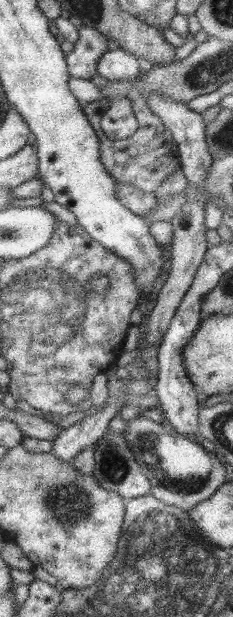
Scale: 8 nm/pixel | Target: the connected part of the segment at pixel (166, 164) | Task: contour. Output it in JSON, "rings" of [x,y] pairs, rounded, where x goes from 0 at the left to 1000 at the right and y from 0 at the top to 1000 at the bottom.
{"rings":[[[567,154],[562,183],[588,194],[592,207],[536,227],[464,225],[425,206],[433,186],[459,180],[459,172],[468,165],[451,159],[391,167],[348,167],[348,182],[425,227],[429,259],[446,276],[502,295],[575,300],[622,313],[657,311],[717,284],[773,274],[760,238],[730,212],[717,212],[674,186],[648,183],[622,160]]]}

